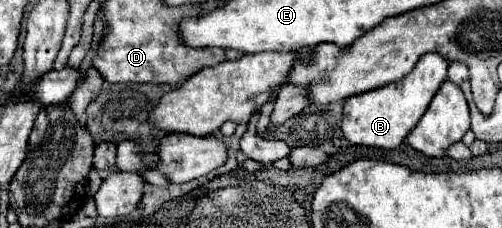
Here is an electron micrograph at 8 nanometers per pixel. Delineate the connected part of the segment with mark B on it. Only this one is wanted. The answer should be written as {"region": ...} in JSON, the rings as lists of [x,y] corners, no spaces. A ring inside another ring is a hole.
{"region":[[[427,53],[417,61],[413,71],[403,79],[349,97],[345,101],[343,123],[341,123],[345,137],[353,145],[367,145],[367,147],[381,147],[381,149],[399,147],[409,135],[409,131],[423,117],[425,109],[429,107],[441,83],[447,79],[447,67],[449,61],[443,59],[439,53]]]}

